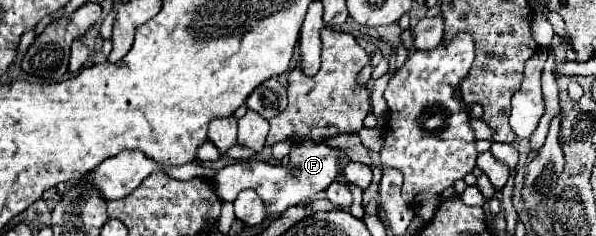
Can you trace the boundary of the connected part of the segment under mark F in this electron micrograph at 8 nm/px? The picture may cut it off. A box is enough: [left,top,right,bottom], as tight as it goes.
[214,143,344,215]

